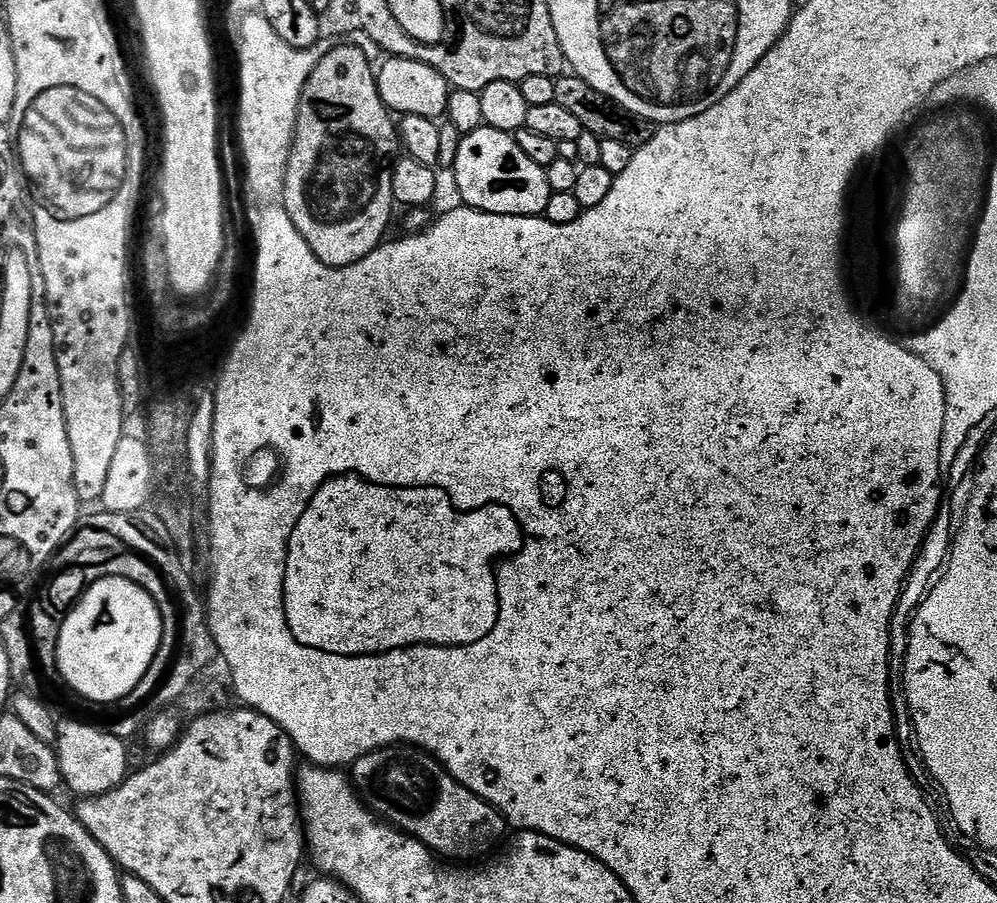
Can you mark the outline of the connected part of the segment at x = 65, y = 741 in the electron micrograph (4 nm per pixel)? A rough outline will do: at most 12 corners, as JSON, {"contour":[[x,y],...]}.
{"contour":[[60,720],[54,751],[63,787],[101,796],[129,775],[115,731]]}

